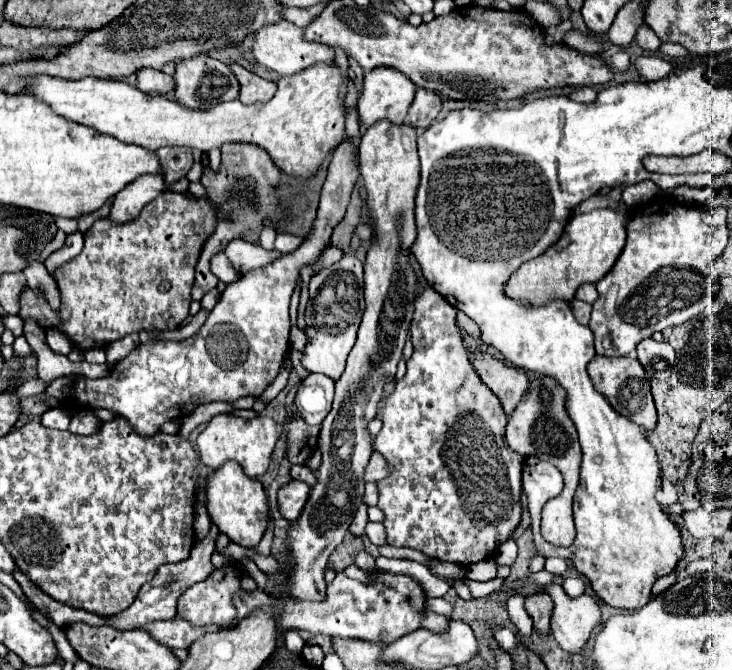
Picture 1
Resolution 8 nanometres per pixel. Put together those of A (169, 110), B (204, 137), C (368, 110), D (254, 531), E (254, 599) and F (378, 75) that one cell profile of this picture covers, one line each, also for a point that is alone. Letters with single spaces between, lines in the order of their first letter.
A B
C F
D
E

